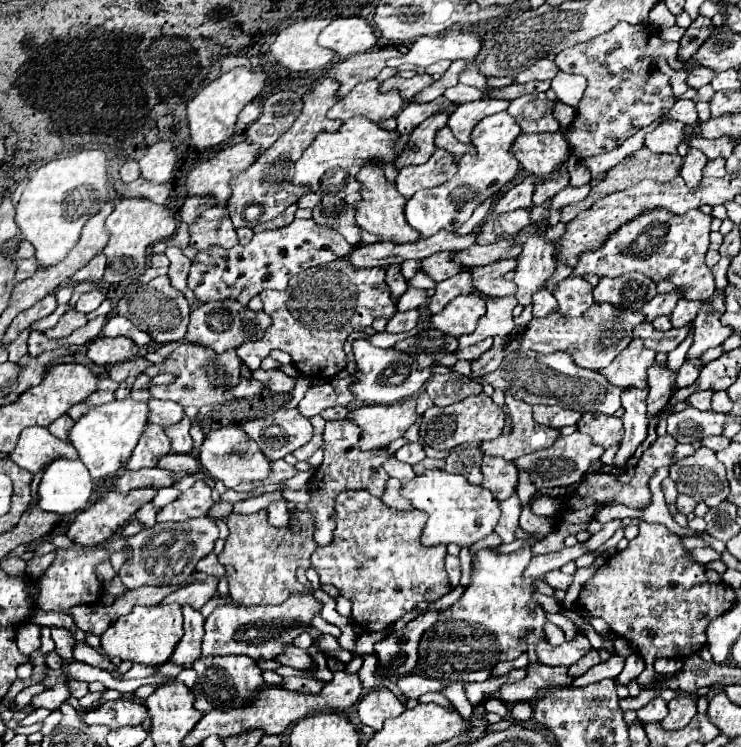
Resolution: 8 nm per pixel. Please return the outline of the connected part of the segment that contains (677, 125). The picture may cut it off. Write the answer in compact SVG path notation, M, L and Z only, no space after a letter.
M664 120L660 126L656 126L652 132L646 134L646 148L652 152L666 152L676 154L678 144L684 138L684 124L678 120Z

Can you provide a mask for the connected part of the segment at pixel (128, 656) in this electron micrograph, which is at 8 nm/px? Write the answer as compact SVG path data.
M158 604L158 606L134 606L132 608L132 612L128 614L128 616L122 616L120 620L116 620L102 636L100 636L100 648L102 648L102 652L106 654L106 656L110 656L110 658L114 658L114 656L118 656L120 660L130 660L132 664L146 664L146 666L158 666L158 664L164 664L170 656L172 656L172 652L174 652L174 646L178 644L178 640L182 638L182 608L178 606L178 604Z

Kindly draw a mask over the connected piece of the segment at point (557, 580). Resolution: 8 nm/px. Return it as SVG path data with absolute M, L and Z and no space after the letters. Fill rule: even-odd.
M555 570L548 572L546 574L550 580L546 580L552 588L560 588L560 590L566 590L570 584L572 584L572 580L574 580L574 576L572 574L564 574L560 570Z

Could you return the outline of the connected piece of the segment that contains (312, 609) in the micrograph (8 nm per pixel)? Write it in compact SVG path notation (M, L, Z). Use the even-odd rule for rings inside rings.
M294 594L280 606L252 606L242 608L234 604L218 606L204 624L204 656L244 654L252 660L272 660L282 652L284 644L294 640L300 632L310 630L310 618L320 612L322 604L312 594Z

